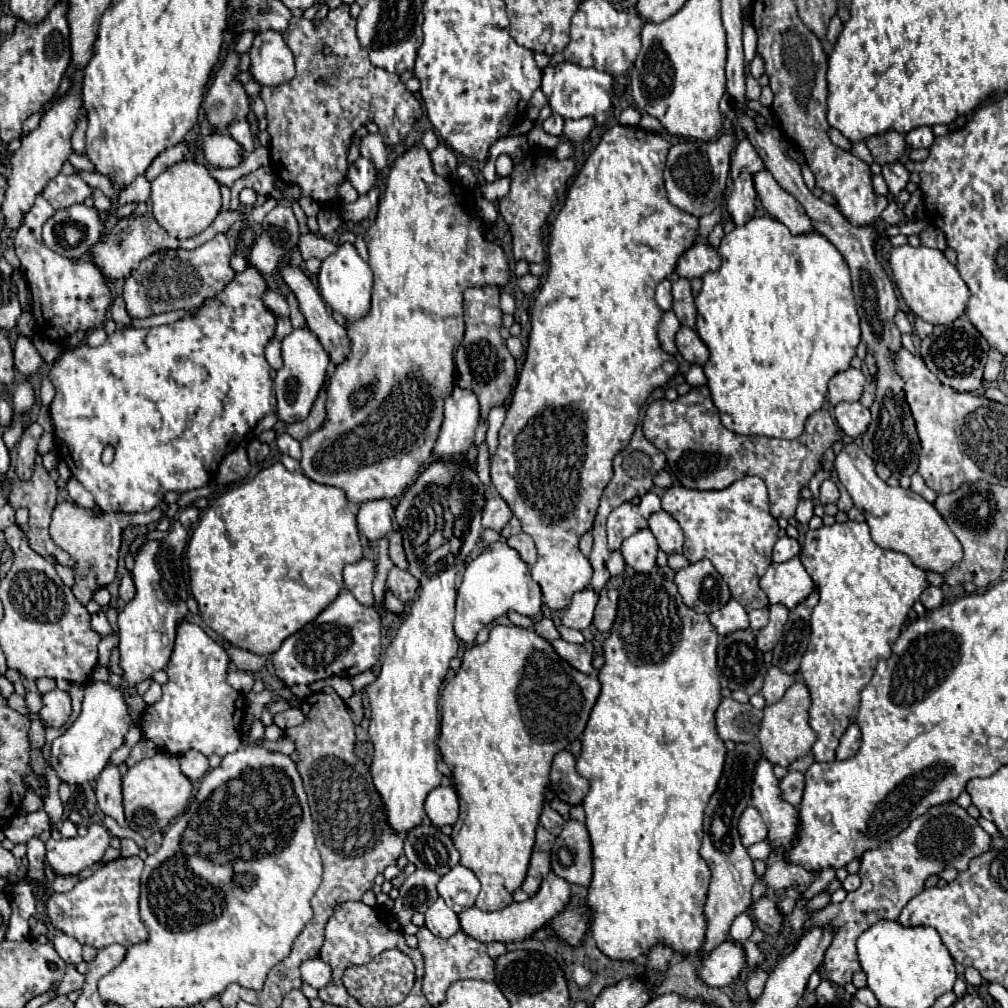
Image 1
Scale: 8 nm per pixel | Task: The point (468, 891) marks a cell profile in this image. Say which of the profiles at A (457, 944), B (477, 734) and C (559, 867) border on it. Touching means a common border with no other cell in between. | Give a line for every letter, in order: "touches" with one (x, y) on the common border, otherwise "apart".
A: apart
B: touches (477, 879)
C: apart

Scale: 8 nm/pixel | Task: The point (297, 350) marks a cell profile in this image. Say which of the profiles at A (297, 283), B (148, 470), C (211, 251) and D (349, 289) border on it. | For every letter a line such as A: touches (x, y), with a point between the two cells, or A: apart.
A: touches (321, 345)
B: touches (275, 395)
C: apart
D: apart

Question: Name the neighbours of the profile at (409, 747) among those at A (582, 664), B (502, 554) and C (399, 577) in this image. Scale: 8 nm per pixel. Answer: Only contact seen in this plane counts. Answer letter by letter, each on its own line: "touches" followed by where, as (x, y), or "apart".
A: apart
B: touches (456, 594)
C: touches (418, 587)

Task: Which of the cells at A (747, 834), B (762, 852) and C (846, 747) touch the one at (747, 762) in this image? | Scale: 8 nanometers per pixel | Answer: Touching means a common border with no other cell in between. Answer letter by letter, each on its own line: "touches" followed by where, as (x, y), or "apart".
A: touches (737, 827)
B: touches (749, 855)
C: apart

